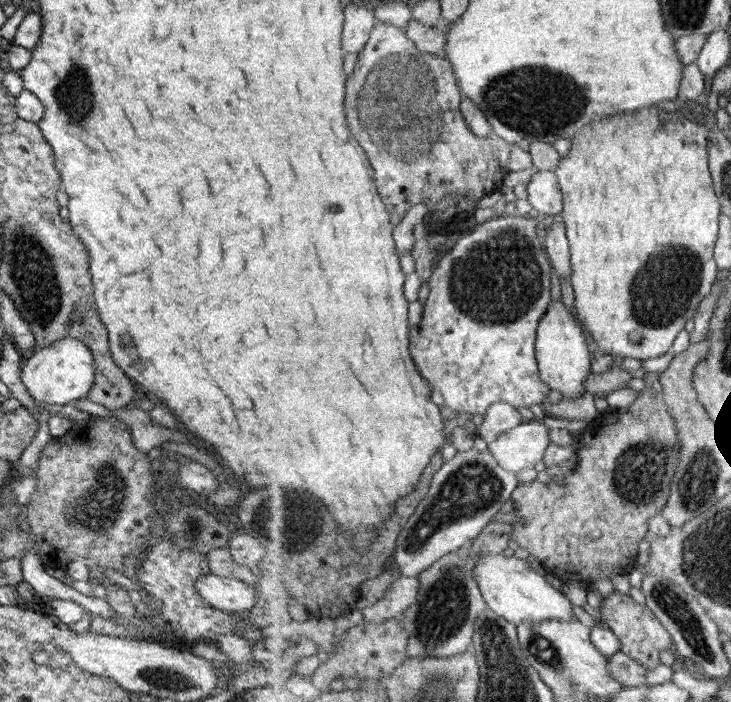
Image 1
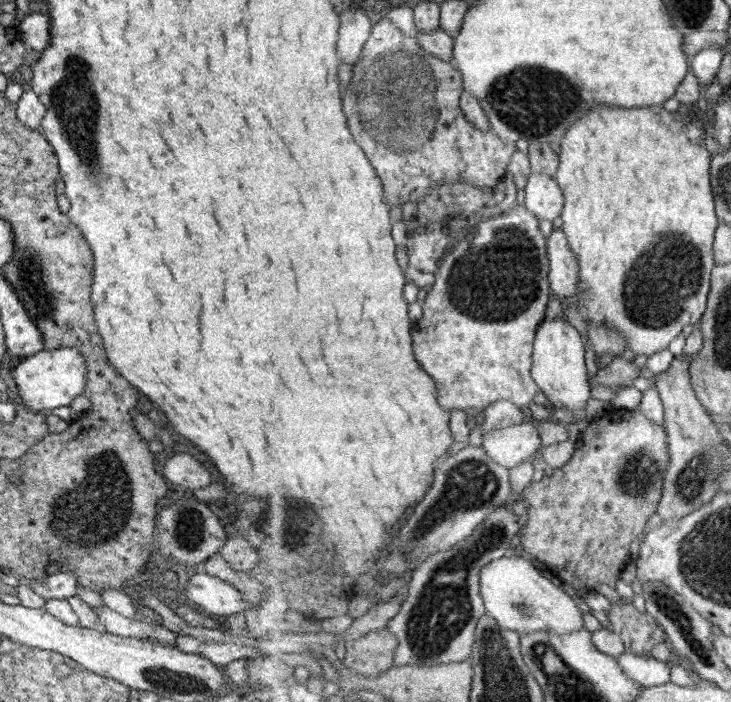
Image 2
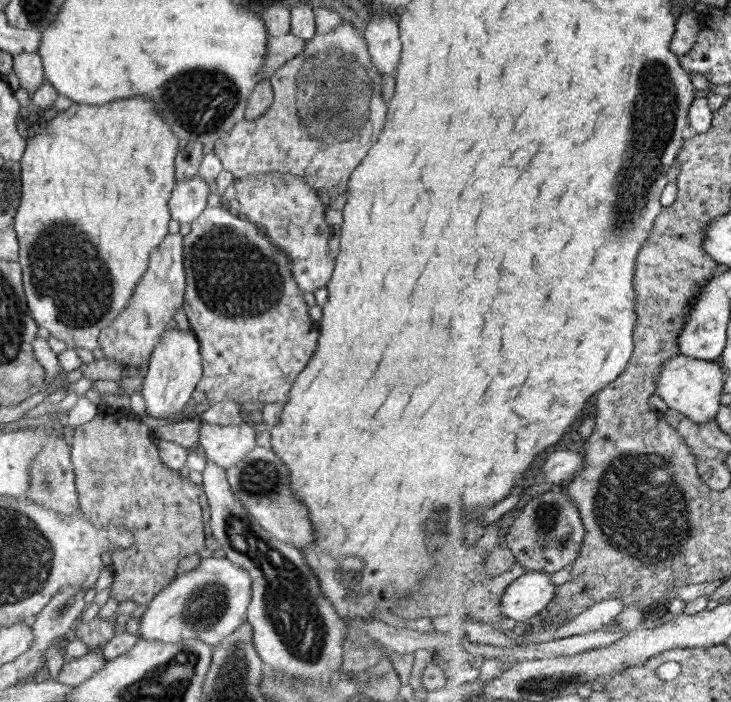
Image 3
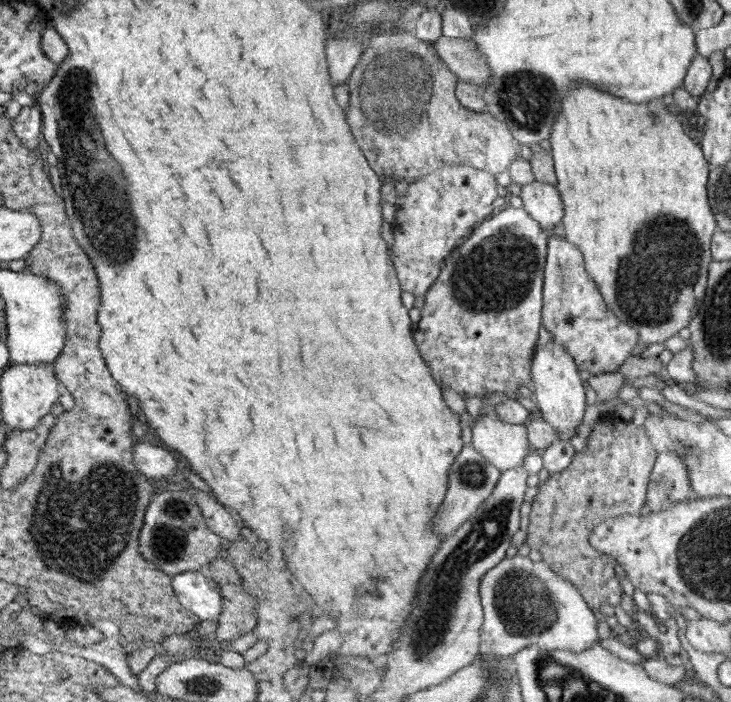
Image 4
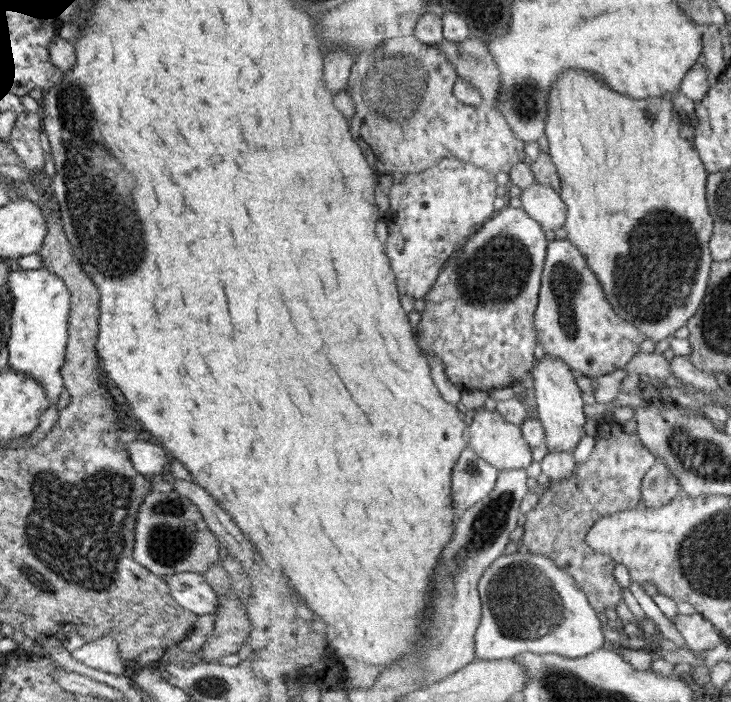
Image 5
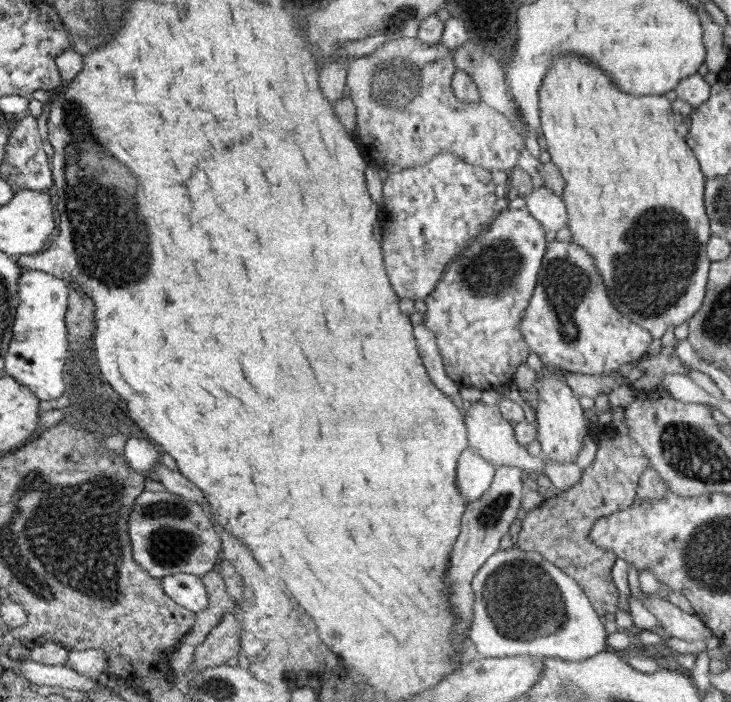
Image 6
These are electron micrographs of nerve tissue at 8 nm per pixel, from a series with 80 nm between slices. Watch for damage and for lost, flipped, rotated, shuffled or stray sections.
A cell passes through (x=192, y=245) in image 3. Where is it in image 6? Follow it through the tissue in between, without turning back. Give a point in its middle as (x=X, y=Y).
(x=477, y=312)

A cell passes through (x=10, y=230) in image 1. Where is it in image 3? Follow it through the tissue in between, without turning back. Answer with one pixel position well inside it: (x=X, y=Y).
(x=651, y=524)

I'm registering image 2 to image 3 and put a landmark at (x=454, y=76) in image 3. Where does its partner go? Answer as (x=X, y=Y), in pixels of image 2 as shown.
(x=276, y=76)

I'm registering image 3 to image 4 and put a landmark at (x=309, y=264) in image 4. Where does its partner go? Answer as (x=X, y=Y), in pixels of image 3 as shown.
(x=421, y=264)

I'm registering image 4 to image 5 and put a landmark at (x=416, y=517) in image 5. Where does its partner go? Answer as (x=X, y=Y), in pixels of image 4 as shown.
(x=416, y=517)

